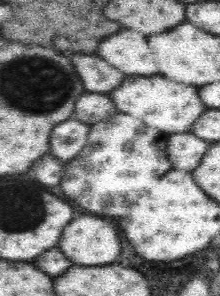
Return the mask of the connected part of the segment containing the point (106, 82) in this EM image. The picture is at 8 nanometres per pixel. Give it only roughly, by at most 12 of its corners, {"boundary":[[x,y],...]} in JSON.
{"boundary":[[99,57],[71,59],[83,91],[107,95],[123,75]]}

